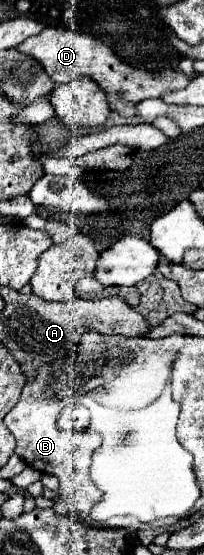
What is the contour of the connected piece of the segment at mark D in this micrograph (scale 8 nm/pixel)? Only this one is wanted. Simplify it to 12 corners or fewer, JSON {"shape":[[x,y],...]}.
{"shape":[[46,27],[16,47],[54,83],[94,79],[112,111],[184,89],[180,71],[136,69],[100,39]]}

